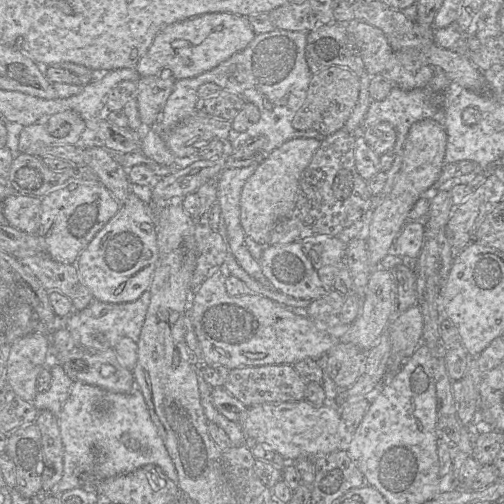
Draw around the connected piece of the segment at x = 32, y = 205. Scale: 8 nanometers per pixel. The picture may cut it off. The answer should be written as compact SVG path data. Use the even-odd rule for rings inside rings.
M11 194L3 201L6 223L27 234L37 234L40 221L41 198Z

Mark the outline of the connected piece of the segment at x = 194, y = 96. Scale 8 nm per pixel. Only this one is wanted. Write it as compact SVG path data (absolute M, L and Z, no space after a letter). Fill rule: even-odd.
M201 78L187 82L180 79L175 82L160 116L160 123L155 127L159 135L168 132L172 126L196 111L195 106L199 99L197 90L204 83L207 82L201 81Z

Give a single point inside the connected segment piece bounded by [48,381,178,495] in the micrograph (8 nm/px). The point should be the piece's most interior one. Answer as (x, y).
(92, 420)

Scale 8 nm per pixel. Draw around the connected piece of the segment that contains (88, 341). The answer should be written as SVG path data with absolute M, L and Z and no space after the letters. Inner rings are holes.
M149 290L134 302L104 303L93 300L85 309L73 311L65 321L65 328L69 330L76 349L88 352L100 352L114 349L117 343L124 337L137 341L145 321L147 309L150 303Z

